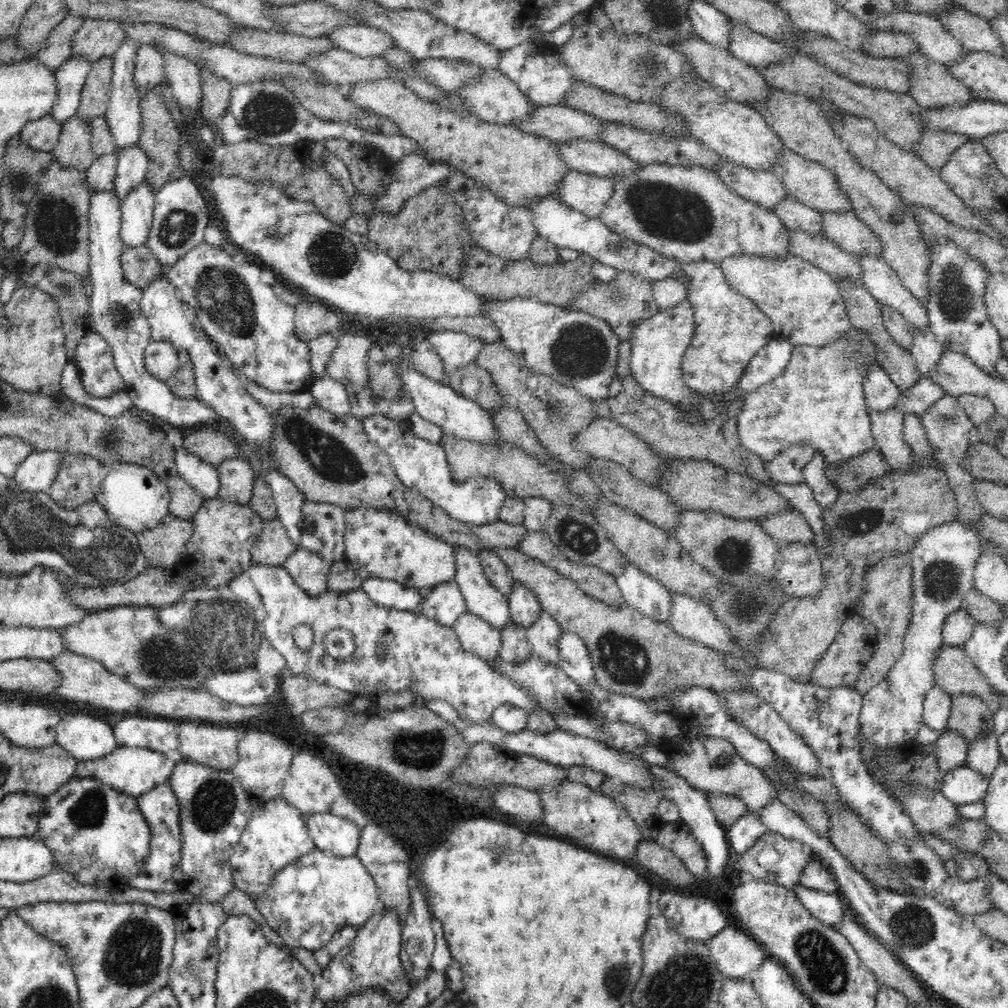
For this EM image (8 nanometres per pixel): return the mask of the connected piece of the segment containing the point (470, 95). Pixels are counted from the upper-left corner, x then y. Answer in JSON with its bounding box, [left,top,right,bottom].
[454,65,534,127]

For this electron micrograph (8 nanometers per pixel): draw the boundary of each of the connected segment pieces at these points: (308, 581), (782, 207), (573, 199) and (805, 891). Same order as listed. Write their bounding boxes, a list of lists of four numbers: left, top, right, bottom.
[[283,548,331,597],[774,197,824,237],[558,170,614,218],[792,884,849,925]]

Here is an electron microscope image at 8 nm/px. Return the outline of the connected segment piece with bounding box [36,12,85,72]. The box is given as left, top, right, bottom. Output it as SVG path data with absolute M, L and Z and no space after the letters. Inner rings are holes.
M68 12L48 35L47 41L37 52L36 60L55 70L72 56L72 36L78 32L85 19Z

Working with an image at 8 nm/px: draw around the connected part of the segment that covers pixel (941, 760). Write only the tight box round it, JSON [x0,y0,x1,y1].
[935,729,969,773]

